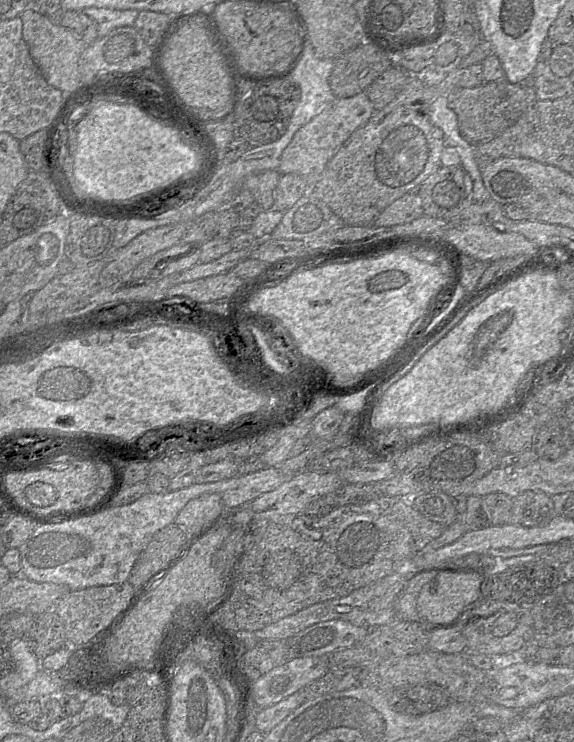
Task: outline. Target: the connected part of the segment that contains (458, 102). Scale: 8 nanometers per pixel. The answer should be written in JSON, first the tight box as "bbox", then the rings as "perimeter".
{"bbox":[446,79,538,145],"perimeter":[[[505,79],[483,82],[473,88],[455,87],[446,95],[448,107],[457,116],[460,135],[471,145],[480,145],[496,138],[538,100],[534,87],[512,84]]]}

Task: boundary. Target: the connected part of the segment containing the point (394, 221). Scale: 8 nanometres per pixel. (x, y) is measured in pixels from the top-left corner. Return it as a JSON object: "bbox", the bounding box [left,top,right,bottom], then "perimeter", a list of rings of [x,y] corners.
{"bbox":[373,192,423,227],"perimeter":[[[409,192],[386,207],[373,222],[374,227],[387,227],[409,223],[423,215],[419,195]]]}

